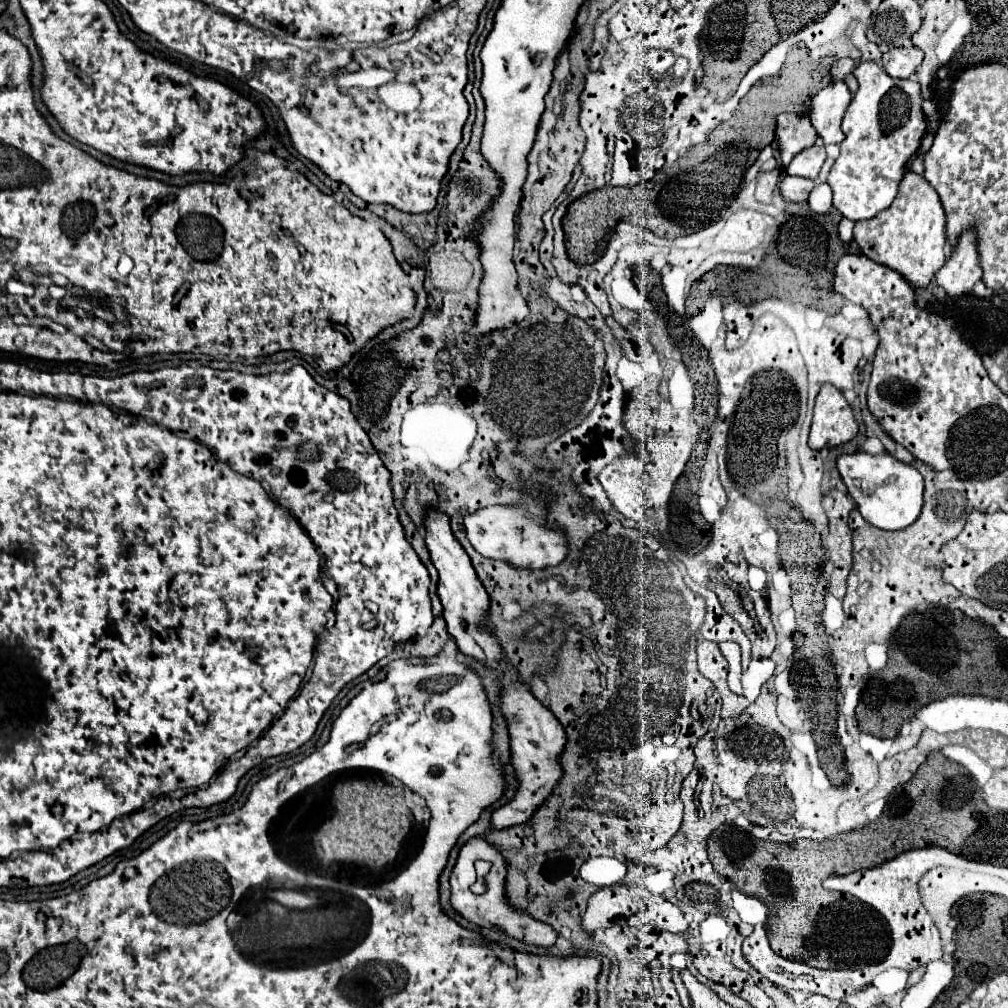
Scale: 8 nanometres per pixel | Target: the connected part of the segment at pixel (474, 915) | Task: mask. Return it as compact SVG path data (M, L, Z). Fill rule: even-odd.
M469 840L461 852L459 852L459 858L457 858L457 864L451 872L451 878L449 878L449 884L451 884L451 906L455 912L459 912L463 918L467 918L469 922L477 924L477 926L485 926L485 928L499 928L515 938L515 940L521 940L525 944L533 944L533 946L541 946L541 948L551 948L557 940L557 934L555 930L549 926L549 924L543 924L543 922L537 922L533 918L529 918L527 914L519 914L515 908L511 908L505 900L505 872L507 872L507 866L503 864L503 856L499 852L495 852L495 848L491 844L487 844L485 840ZM475 860L487 860L491 862L491 870L489 874L485 876L485 892L483 894L473 894L469 890L469 886L475 882L475 868L473 868L473 862Z

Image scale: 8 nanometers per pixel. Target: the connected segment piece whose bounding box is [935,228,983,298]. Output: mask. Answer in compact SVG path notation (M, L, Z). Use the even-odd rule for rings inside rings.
M967 228L955 246L955 252L947 258L943 268L935 274L937 284L945 288L951 298L969 294L973 284L983 276L979 268L979 250L977 250L977 236L975 228Z

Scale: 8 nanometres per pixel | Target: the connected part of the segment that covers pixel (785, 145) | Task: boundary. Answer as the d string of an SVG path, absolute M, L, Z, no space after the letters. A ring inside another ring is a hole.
M779 114L777 116L777 140L781 150L789 150L797 154L799 150L805 150L815 144L817 132L811 128L811 118L809 116L799 116L799 114Z

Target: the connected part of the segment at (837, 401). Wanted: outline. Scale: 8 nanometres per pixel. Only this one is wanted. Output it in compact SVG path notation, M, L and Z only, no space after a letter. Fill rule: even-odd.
M823 384L815 400L809 446L815 450L833 448L853 440L855 436L857 422L849 402L841 394L841 390L831 384Z

